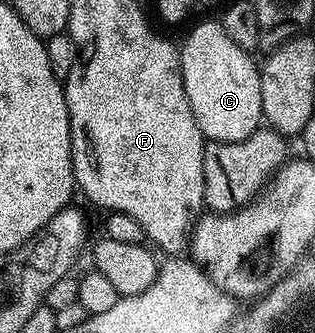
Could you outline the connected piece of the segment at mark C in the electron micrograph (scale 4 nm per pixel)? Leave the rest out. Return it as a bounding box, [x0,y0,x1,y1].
[179,20,262,142]

